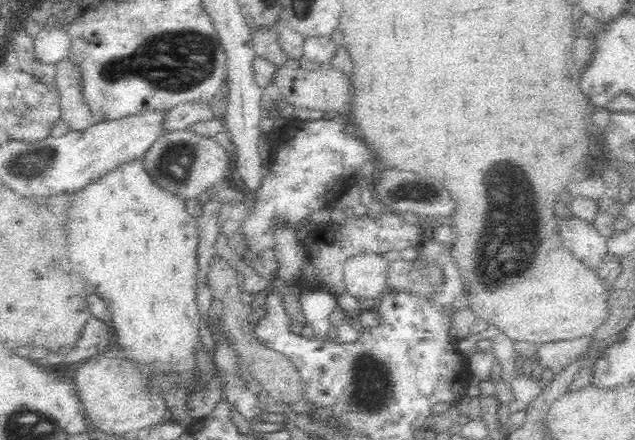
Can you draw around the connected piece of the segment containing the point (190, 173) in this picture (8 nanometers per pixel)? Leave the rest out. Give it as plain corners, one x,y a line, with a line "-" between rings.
190,128
167,131
144,154
143,159
145,168
156,182
169,190
176,190
185,199
199,198
213,184
227,178
233,167
232,159
213,137
201,136

